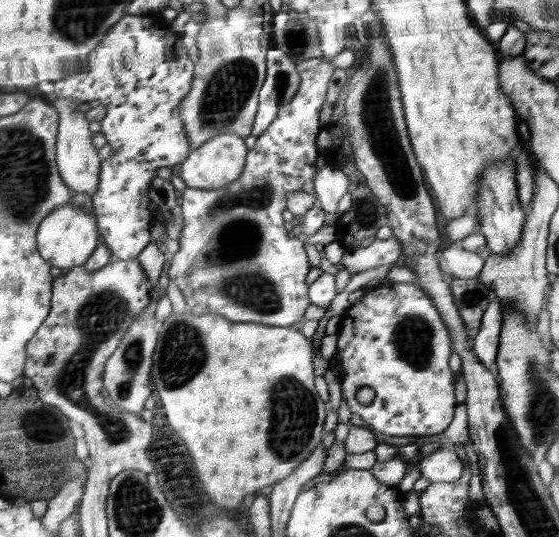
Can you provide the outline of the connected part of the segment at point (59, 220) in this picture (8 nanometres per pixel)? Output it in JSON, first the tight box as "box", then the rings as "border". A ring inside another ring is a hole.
{"box":[38,202,101,270],"border":[[[72,202],[55,210],[43,220],[38,231],[39,249],[45,260],[61,270],[73,270],[85,266],[93,254],[99,249],[101,227],[96,211],[89,212]]]}

